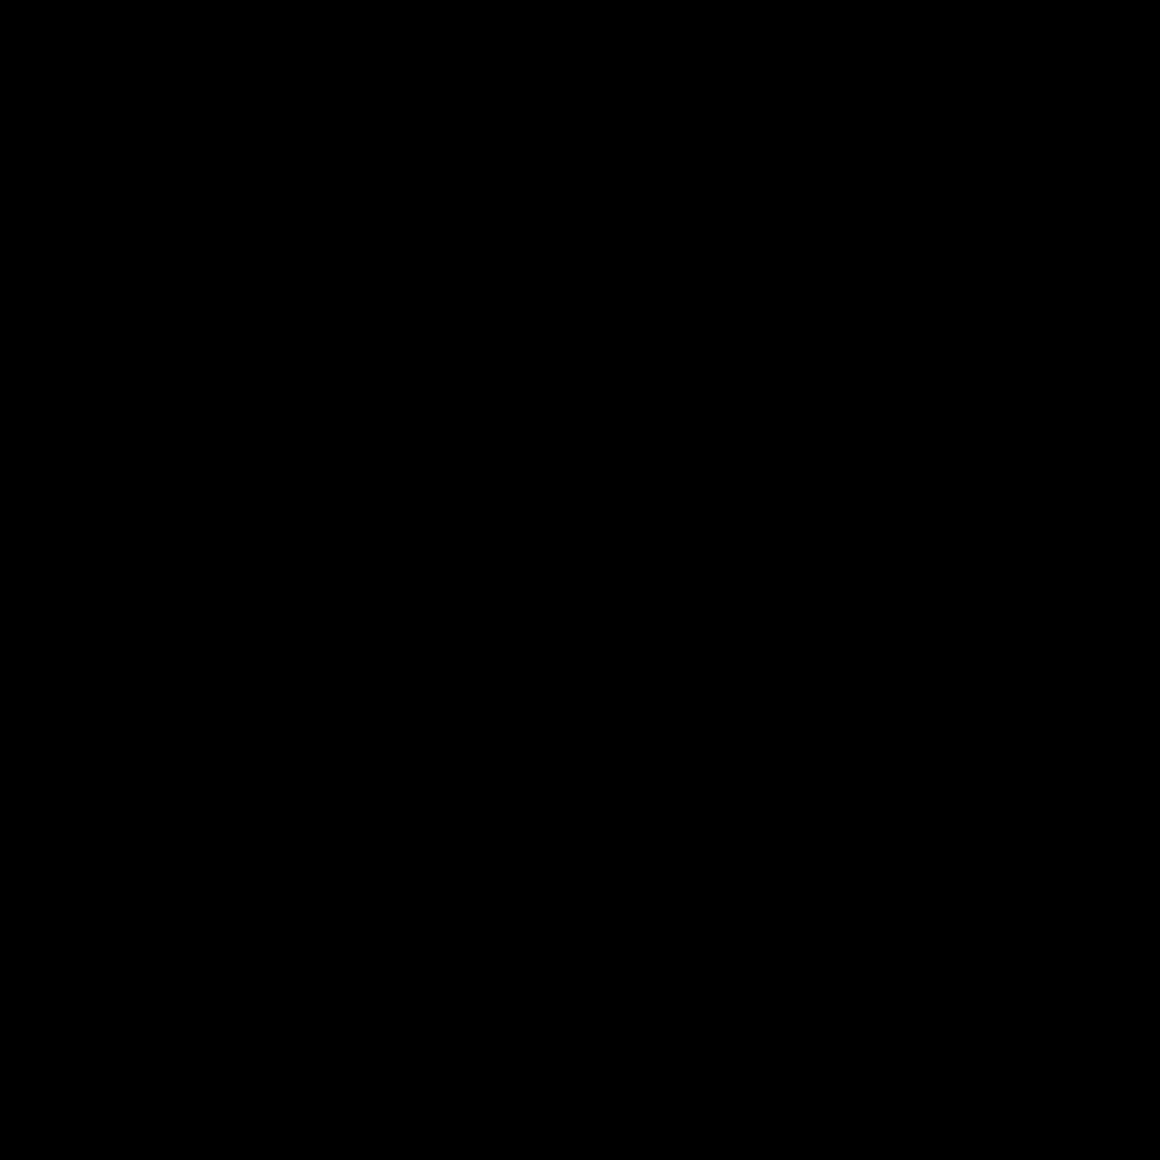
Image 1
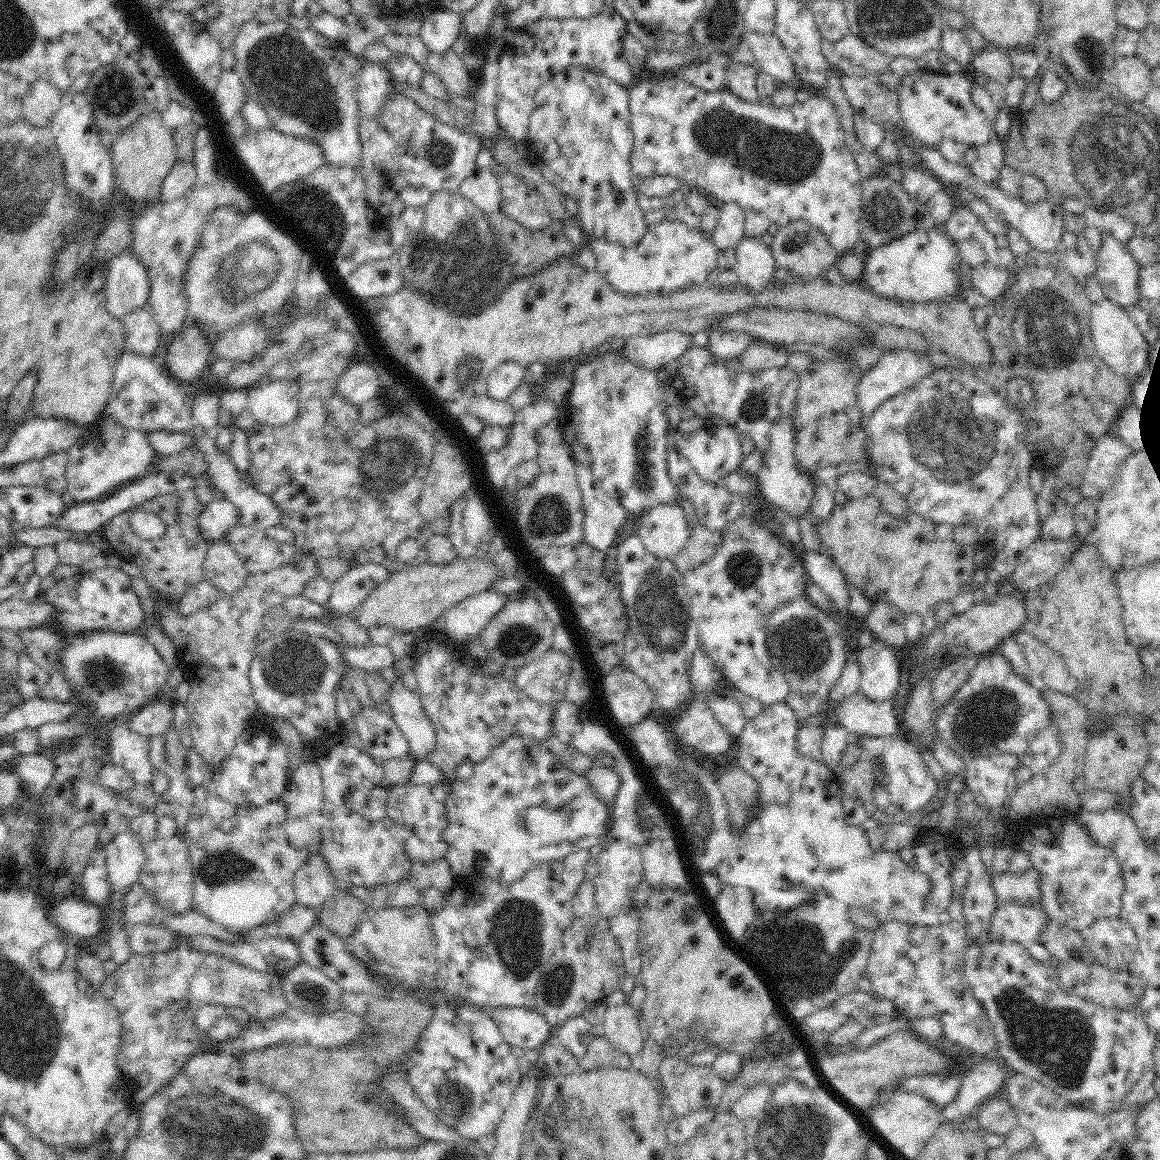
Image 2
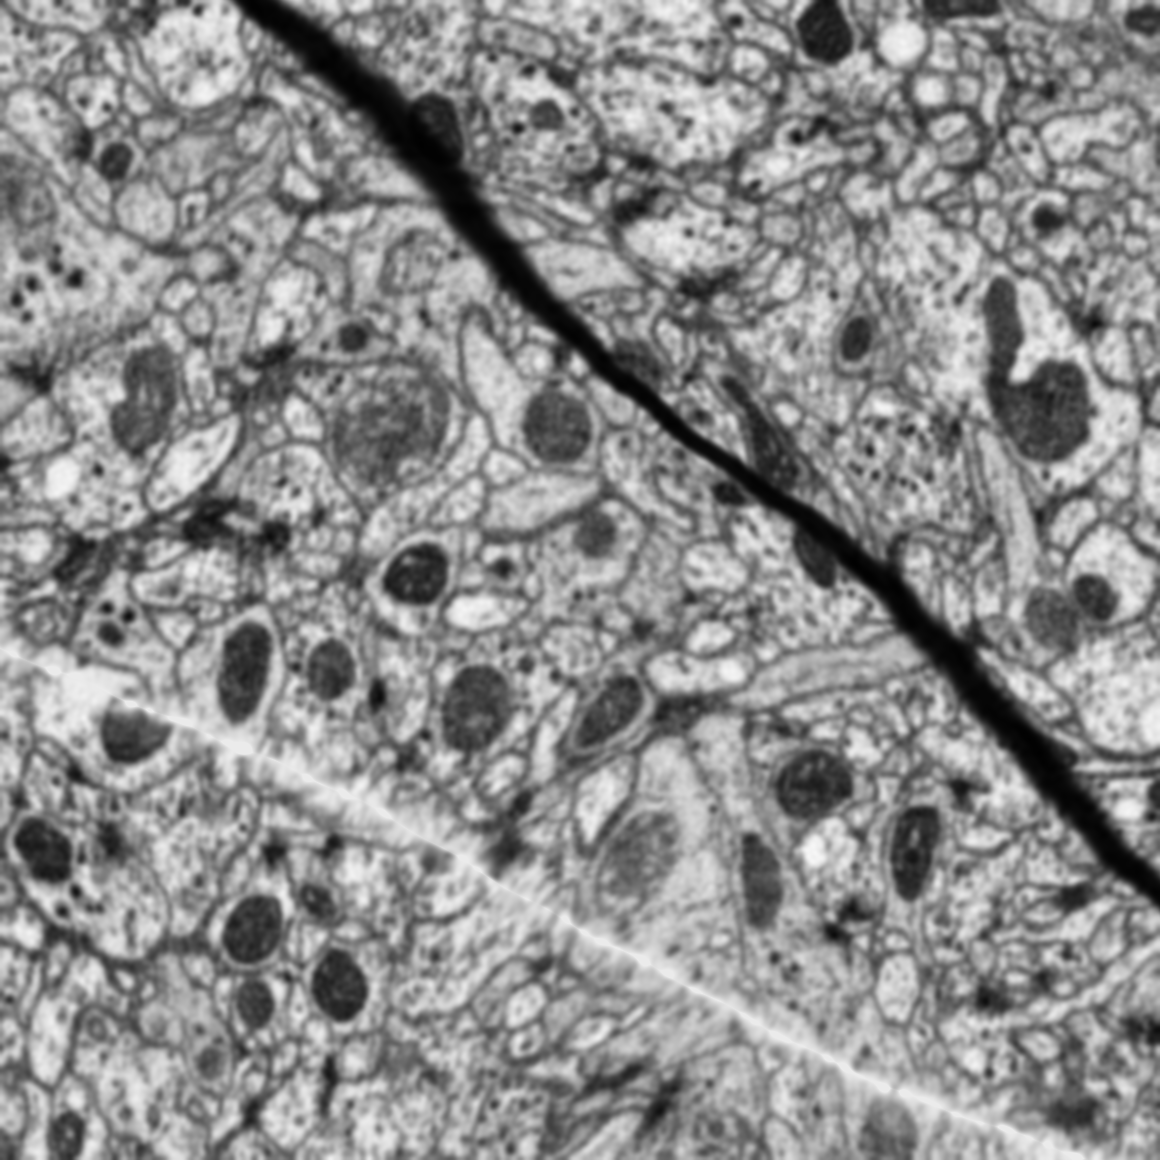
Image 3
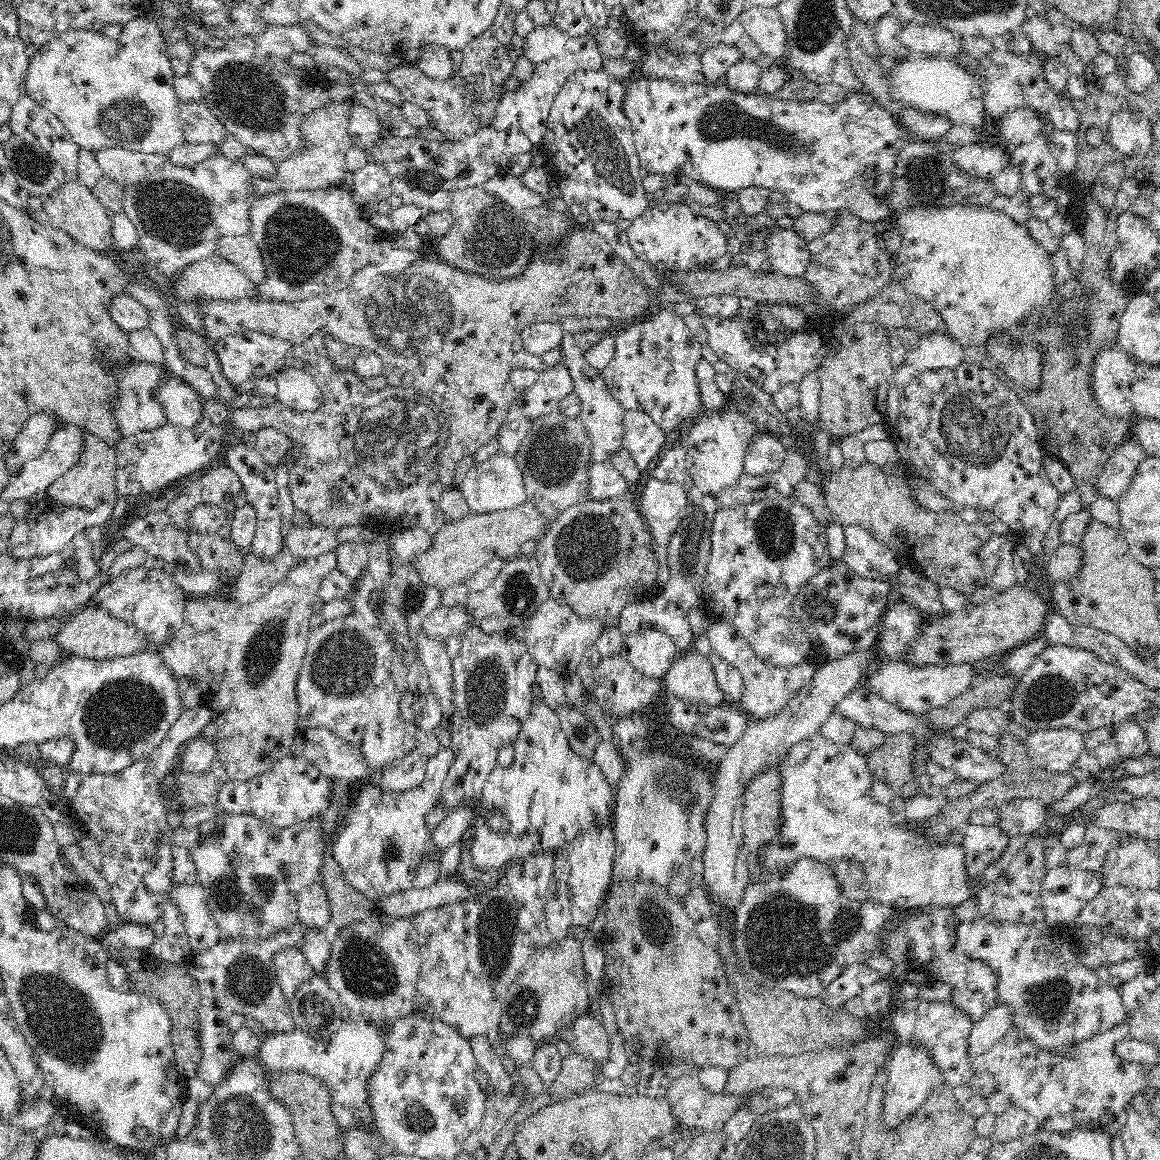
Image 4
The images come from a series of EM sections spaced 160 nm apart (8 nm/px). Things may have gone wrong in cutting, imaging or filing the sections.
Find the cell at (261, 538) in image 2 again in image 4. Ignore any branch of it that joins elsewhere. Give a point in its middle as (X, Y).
(314, 540)

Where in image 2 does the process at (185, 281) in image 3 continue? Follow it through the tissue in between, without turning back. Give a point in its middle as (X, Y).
(128, 286)

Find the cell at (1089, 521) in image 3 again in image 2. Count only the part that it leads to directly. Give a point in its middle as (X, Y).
(1106, 457)

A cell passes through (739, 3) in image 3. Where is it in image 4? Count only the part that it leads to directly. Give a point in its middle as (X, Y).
(717, 59)

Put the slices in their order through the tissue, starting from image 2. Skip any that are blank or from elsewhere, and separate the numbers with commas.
2, 4, 3

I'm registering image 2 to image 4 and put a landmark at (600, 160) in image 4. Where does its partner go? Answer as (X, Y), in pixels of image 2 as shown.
(593, 158)

